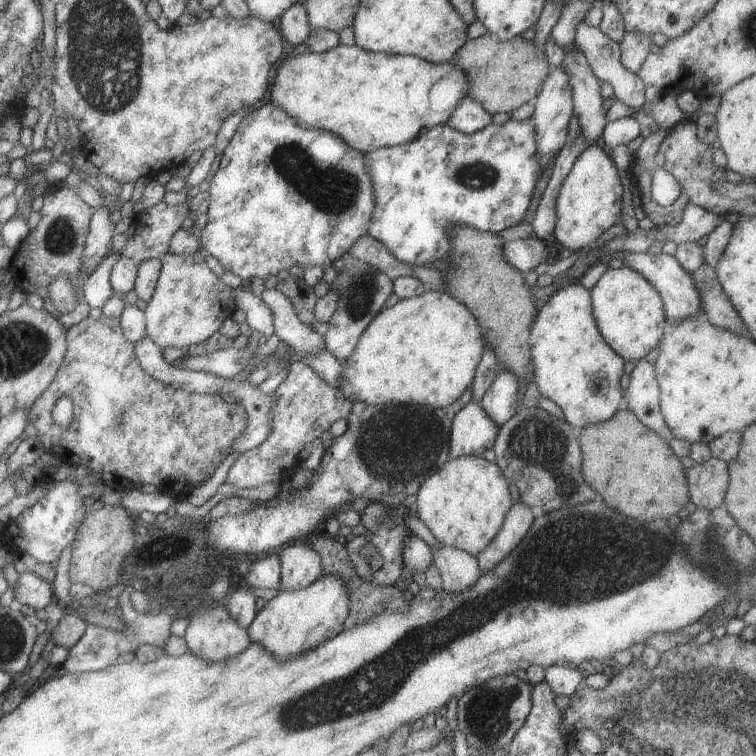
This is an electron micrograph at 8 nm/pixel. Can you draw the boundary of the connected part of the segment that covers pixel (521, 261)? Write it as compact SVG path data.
M533 235L525 239L505 241L502 244L502 253L511 266L523 270L525 274L536 270L547 254L545 241Z

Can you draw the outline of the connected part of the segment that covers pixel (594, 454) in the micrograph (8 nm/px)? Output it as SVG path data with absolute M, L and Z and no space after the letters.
M621 407L607 420L591 423L576 433L582 454L583 480L609 508L623 516L649 522L665 520L684 506L690 506L686 472L680 458L659 435L655 436L642 425L631 409Z

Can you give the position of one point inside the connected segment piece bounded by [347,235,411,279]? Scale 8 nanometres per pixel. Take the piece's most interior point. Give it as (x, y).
(367, 249)

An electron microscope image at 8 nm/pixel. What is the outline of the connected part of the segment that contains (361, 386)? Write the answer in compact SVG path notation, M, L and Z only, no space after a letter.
M425 290L417 297L398 300L370 320L347 360L339 361L342 371L338 388L352 403L398 403L405 406L413 403L415 406L443 408L470 388L484 346L479 324L461 302L443 291Z

